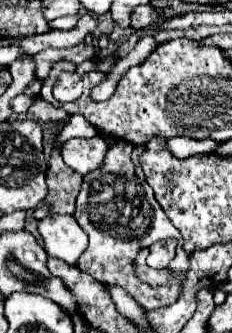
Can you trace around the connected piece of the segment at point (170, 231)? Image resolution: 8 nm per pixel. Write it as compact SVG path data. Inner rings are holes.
M118 141L108 149L102 167L84 175L84 185L76 199L74 217L90 237L90 243L78 259L78 267L102 283L126 289L144 309L156 309L166 303L172 303L174 297L178 297L183 284L181 280L189 270L190 255L183 249L183 239L178 235L178 229L170 223L170 219L166 219L162 207L158 205L152 187L136 177L134 163L130 157L132 149L132 143ZM170 237L178 239L176 256L167 266L167 269L175 274L176 280L160 289L152 289L136 275L134 261L138 257L138 251L150 247L160 239Z

